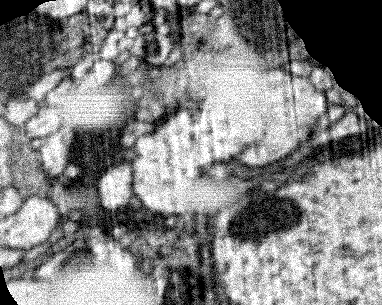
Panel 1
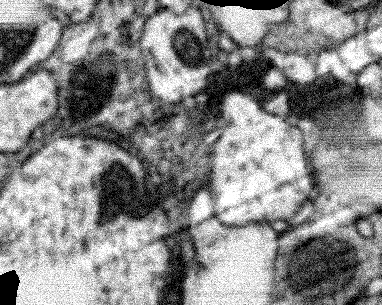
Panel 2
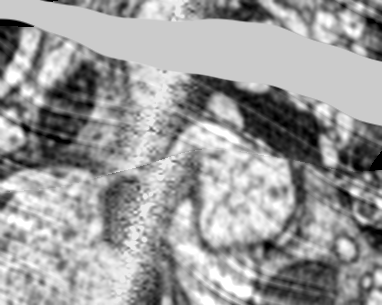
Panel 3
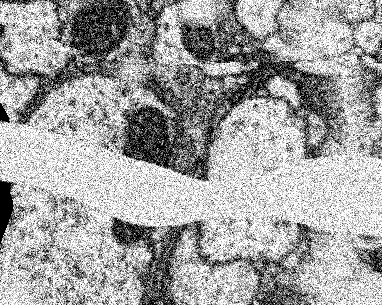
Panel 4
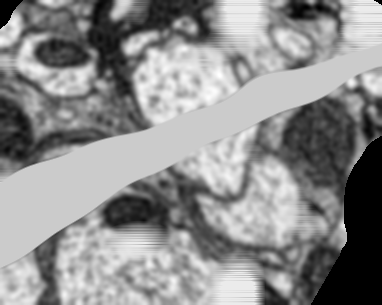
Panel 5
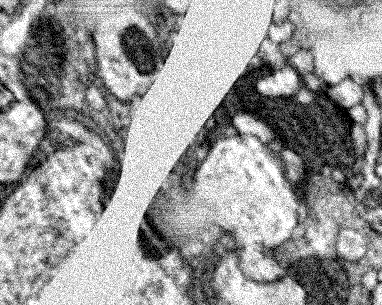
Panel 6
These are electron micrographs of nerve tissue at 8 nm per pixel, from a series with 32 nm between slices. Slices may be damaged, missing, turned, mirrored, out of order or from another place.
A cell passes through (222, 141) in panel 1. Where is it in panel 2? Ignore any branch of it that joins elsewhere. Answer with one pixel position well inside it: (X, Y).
(259, 172)

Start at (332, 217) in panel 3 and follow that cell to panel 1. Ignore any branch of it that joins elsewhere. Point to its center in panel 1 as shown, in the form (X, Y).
(256, 17)

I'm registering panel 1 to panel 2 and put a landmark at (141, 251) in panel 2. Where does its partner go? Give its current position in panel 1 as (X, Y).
(324, 192)

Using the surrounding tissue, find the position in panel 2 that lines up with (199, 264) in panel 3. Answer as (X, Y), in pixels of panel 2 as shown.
(221, 241)

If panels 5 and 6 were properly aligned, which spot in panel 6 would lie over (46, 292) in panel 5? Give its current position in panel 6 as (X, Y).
(14, 181)

